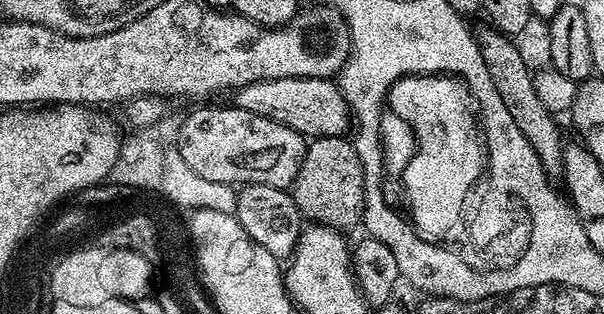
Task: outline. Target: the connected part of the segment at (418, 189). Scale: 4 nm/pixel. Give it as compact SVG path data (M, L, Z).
M430 68L430 70L422 70L422 74L416 74L412 80L410 78L394 78L384 94L382 94L382 102L380 102L380 108L376 108L376 124L372 124L372 134L376 134L376 142L378 142L378 150L380 150L380 170L378 170L378 180L376 180L376 202L380 200L380 204L386 208L388 202L392 202L394 196L406 192L408 196L408 212L418 212L420 210L419 217L422 219L422 232L426 232L424 237L426 240L430 240L434 230L440 230L444 226L447 230L455 228L456 221L462 216L462 190L465 179L470 176L478 176L478 172L482 172L484 168L484 156L486 156L486 142L480 138L482 134L486 134L486 122L484 122L484 112L482 112L482 104L480 104L480 98L478 94L474 92L472 84L468 82L466 74L462 72L456 72L456 70L444 70L444 68Z

